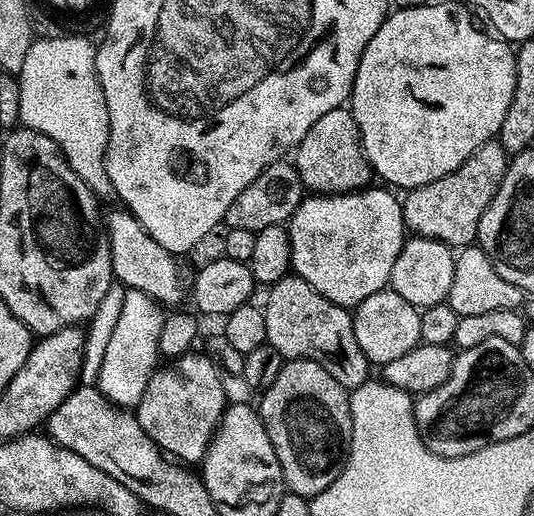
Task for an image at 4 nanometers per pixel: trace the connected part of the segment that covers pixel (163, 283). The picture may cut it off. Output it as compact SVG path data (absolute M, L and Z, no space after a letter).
M118 206L114 213L104 220L106 233L110 236L110 253L112 254L112 270L114 279L121 287L140 290L163 306L178 306L182 300L182 284L178 281L178 264L175 257L152 234L144 230L144 226L136 217L127 212L125 207Z

